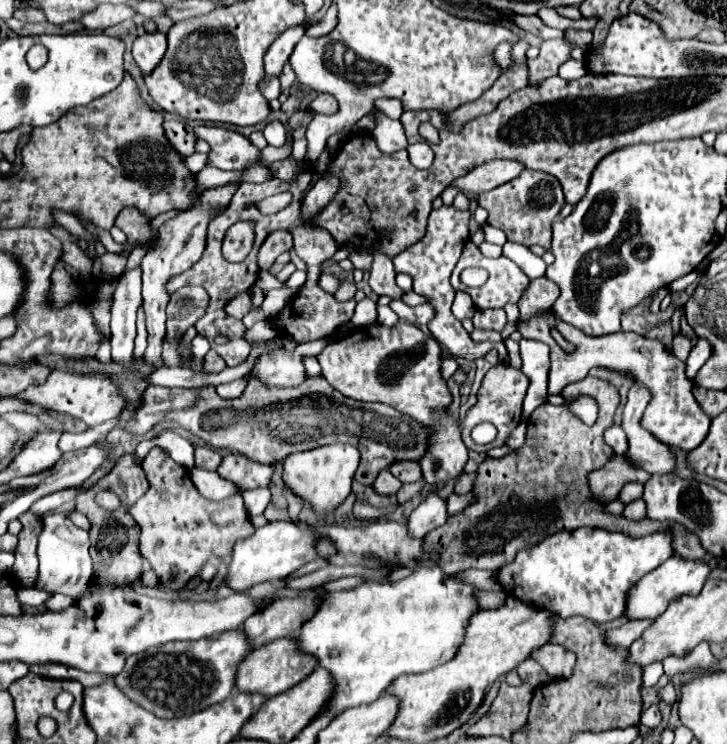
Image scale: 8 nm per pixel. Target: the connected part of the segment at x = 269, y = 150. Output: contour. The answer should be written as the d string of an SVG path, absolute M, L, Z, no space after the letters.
M285 144L283 148L273 148L273 146L267 146L261 150L261 166L271 166L273 162L277 160L285 160L287 156L291 156L291 146Z

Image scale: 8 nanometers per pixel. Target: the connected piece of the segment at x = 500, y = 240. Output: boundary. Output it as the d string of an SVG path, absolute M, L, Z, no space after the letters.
M489 224L483 226L483 234L485 234L485 242L493 242L493 244L499 244L499 246L503 246L507 242L505 234L501 230L489 226Z

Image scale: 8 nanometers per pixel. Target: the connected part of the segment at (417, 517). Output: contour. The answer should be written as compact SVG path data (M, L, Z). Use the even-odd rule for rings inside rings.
M439 496L425 498L409 516L409 530L413 536L423 538L427 532L443 526L447 520L447 502Z

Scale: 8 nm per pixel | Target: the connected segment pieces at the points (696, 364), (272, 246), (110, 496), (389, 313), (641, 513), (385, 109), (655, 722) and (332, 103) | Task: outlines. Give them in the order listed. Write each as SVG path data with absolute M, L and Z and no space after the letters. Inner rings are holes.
M699 340L697 346L691 350L687 362L685 362L687 364L687 376L689 376L689 380L693 380L697 376L699 368L707 362L709 356L711 356L711 346L707 344L707 340Z
M277 230L277 232L271 232L265 242L261 244L259 248L259 254L257 254L257 264L261 270L269 270L271 264L275 262L275 258L283 252L287 252L289 248L293 246L293 238L291 238L291 232L289 230Z
M105 490L105 492L99 492L97 494L97 504L101 506L101 508L105 508L105 510L117 510L120 505L120 501L113 492L109 492L109 490Z
M377 306L377 312L379 312L379 324L385 324L385 326L393 326L397 322L397 314L389 308L389 306ZM395 320L395 322L393 322Z
M641 498L639 500L633 500L631 504L625 506L625 512L623 514L627 514L627 518L633 518L633 520L645 518L645 502Z
M379 98L373 102L373 106L391 118L401 118L403 114L403 104L397 98Z
M657 704L649 706L647 710L643 710L641 724L647 726L647 728L657 728L661 724L661 712L659 712L659 706Z
M319 94L317 98L313 98L307 106L307 110L315 112L315 114L335 114L339 110L337 106L337 100L327 96L327 94Z

